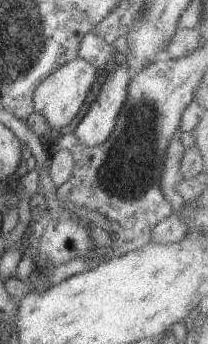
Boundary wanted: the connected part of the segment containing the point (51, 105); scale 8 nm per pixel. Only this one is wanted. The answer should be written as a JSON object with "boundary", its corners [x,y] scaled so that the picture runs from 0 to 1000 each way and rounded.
{"boundary":[[[361,169],[284,192],[245,218],[207,227],[159,262],[154,297],[163,323],[178,323],[226,355],[240,372],[293,375],[370,334],[380,311],[409,294],[409,276],[457,230],[466,198],[389,169]]]}

